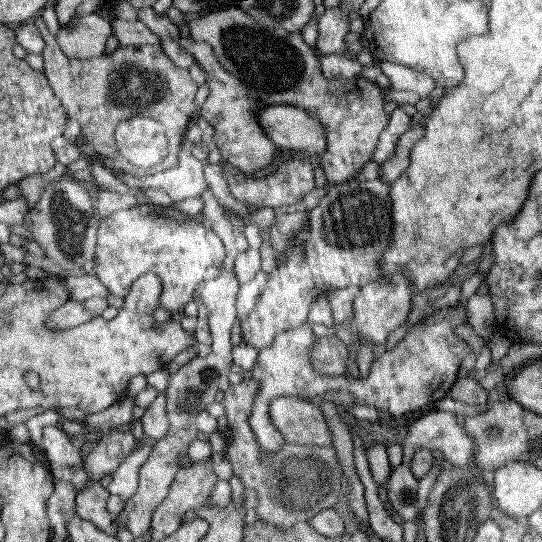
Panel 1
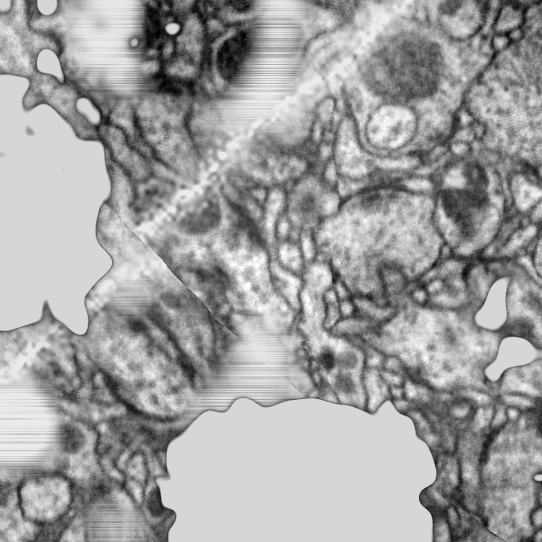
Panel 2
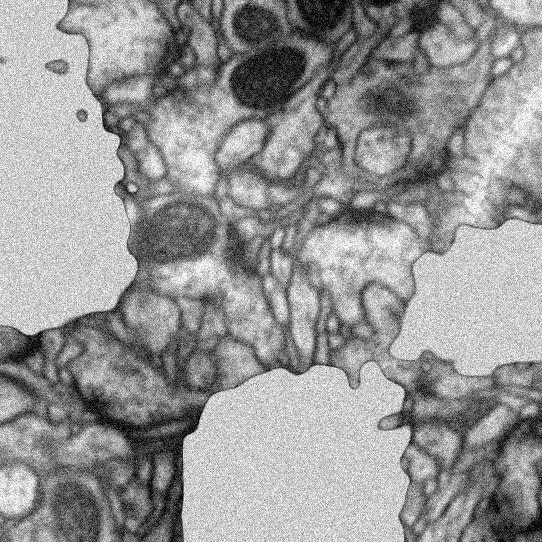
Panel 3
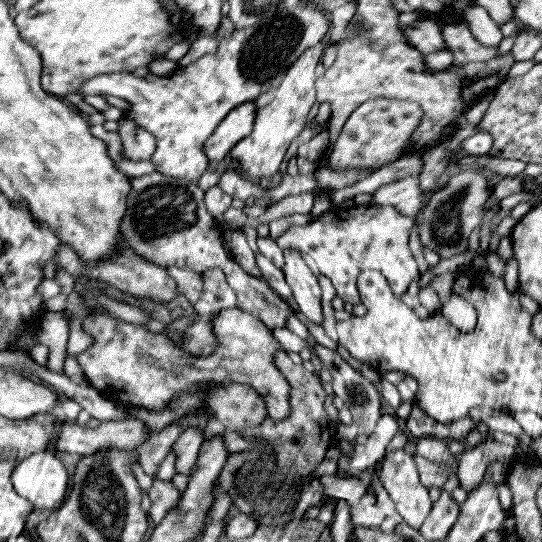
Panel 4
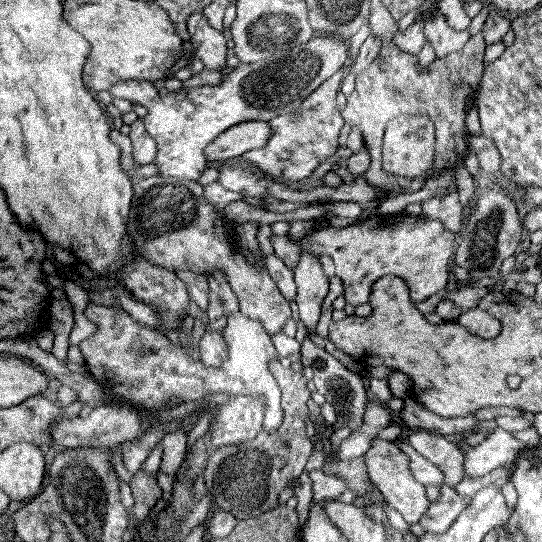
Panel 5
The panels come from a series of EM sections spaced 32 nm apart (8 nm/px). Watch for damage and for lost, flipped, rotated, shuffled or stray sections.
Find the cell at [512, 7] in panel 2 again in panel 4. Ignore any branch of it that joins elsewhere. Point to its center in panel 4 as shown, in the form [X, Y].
[527, 46]

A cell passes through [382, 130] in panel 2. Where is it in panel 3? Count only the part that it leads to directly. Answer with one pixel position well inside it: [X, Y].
[381, 148]

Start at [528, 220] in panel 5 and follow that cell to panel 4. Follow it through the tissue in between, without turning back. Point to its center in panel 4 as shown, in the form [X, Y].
[507, 187]

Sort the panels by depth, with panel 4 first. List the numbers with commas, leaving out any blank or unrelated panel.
4, 5, 3, 1, 2

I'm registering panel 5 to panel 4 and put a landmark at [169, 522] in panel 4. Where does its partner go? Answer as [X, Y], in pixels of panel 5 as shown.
[154, 521]

